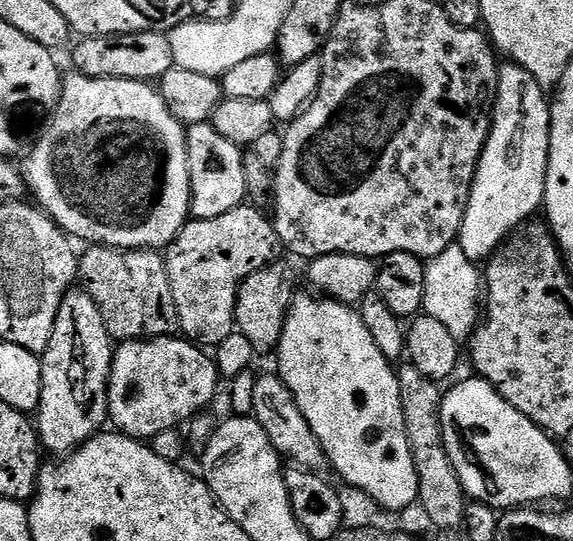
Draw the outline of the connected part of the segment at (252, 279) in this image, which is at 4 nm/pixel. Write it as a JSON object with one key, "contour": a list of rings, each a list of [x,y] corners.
{"contour":[[[283,260],[262,267],[242,283],[239,292],[236,293],[235,329],[242,336],[246,336],[246,340],[250,340],[253,355],[271,355],[279,346],[288,309],[297,290],[296,282],[292,279],[292,270]]]}

